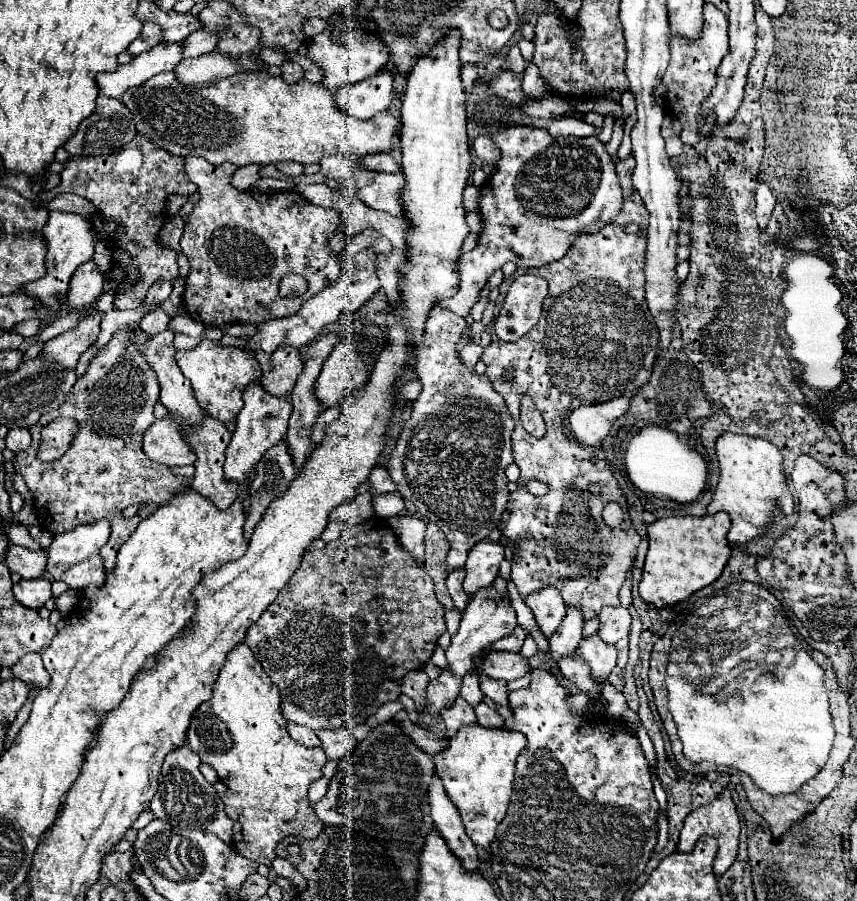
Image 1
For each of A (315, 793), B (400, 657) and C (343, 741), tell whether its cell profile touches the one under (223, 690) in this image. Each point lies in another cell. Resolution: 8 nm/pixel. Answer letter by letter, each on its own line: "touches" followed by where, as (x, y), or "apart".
A: touches (308, 789)
B: touches (269, 677)
C: touches (324, 752)

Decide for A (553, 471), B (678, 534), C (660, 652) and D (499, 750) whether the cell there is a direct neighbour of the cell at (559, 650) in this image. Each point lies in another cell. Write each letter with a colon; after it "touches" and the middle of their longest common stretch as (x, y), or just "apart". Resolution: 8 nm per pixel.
A: touches (579, 609)
B: apart
C: apart
D: apart

